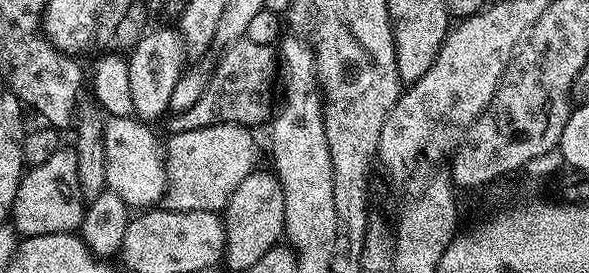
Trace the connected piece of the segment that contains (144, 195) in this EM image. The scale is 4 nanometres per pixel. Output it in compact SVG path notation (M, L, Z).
M135 116L109 117L104 124L104 152L106 154L105 187L122 196L129 208L152 208L168 189L166 154L162 142L152 135L153 127Z

